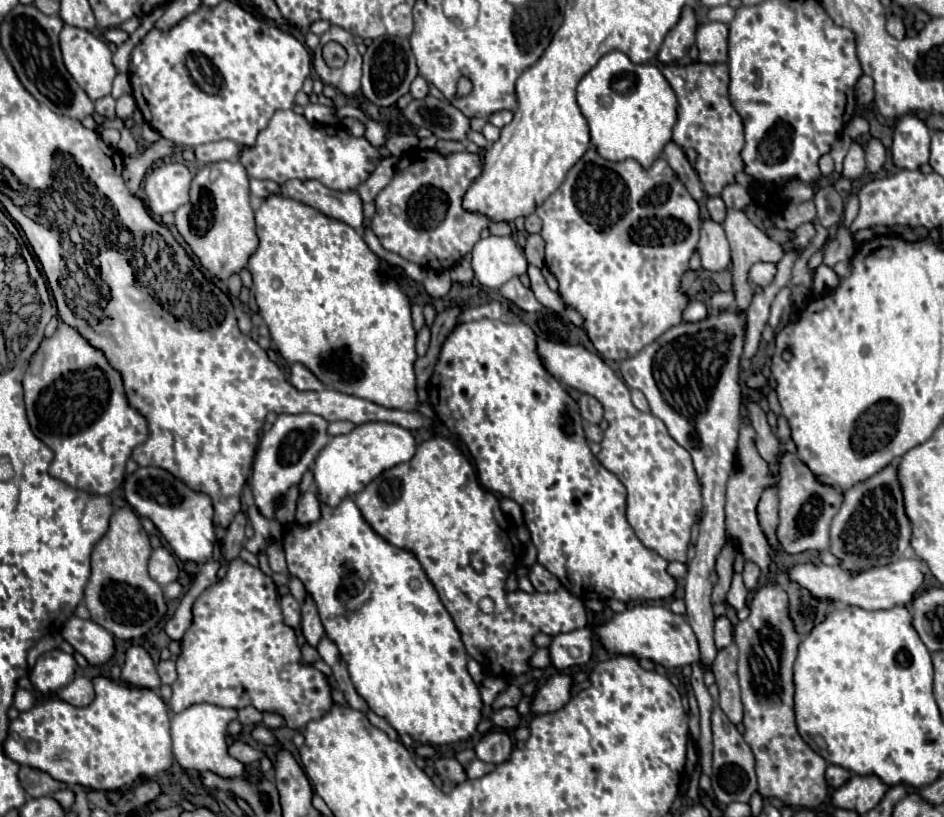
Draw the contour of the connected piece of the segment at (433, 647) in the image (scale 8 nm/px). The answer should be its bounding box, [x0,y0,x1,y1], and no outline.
[282,498,482,746]

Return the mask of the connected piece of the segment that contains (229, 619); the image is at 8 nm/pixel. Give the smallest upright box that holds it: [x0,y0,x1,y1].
[170,558,332,728]

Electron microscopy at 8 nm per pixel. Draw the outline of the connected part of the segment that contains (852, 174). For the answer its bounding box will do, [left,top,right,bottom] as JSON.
[844,142,864,180]

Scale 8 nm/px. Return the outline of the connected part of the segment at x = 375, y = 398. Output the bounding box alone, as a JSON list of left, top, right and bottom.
[248,194,434,418]

